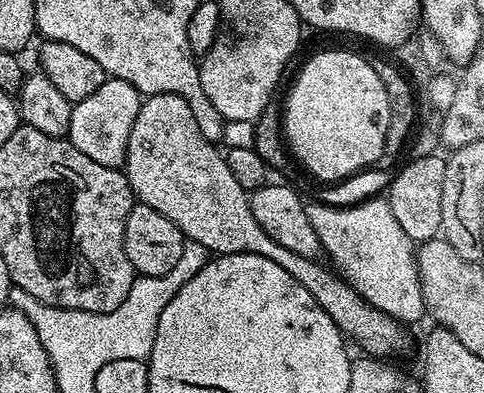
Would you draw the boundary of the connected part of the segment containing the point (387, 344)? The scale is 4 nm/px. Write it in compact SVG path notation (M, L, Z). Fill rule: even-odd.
M150 94L142 101L139 116L135 116L135 125L131 128L131 140L127 140L123 167L134 199L140 205L155 208L155 212L163 212L188 241L203 244L210 255L258 254L275 260L279 268L291 272L291 276L315 296L319 308L335 320L352 345L354 342L369 353L366 355L388 360L392 354L403 353L409 346L409 334L402 323L373 307L336 273L324 270L320 261L299 256L299 252L291 252L291 248L283 248L283 244L275 244L275 240L259 228L259 222L251 216L249 194L239 180L231 176L224 153L205 139L189 102L183 94Z

